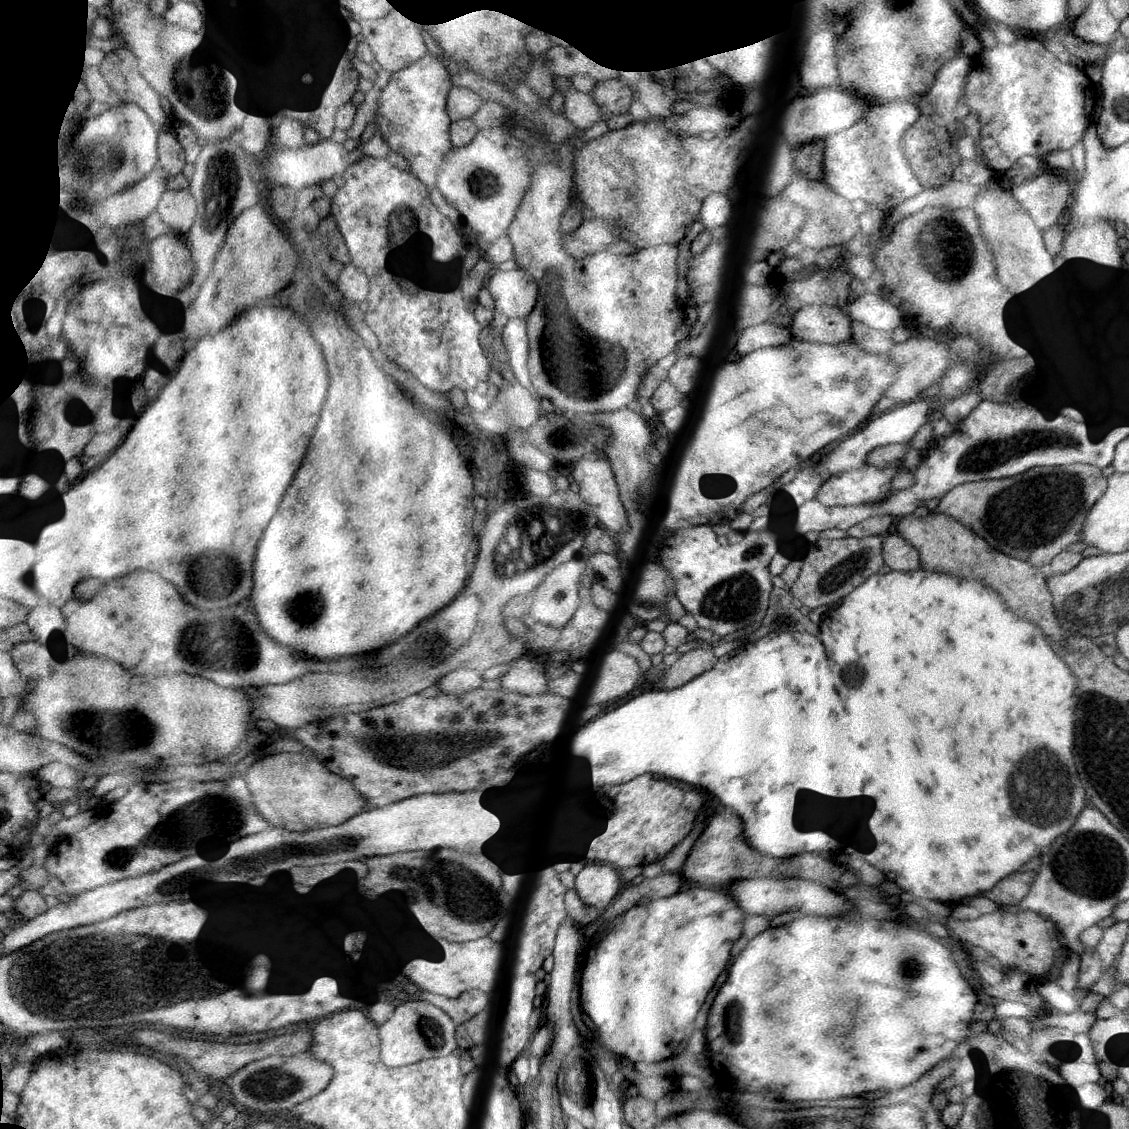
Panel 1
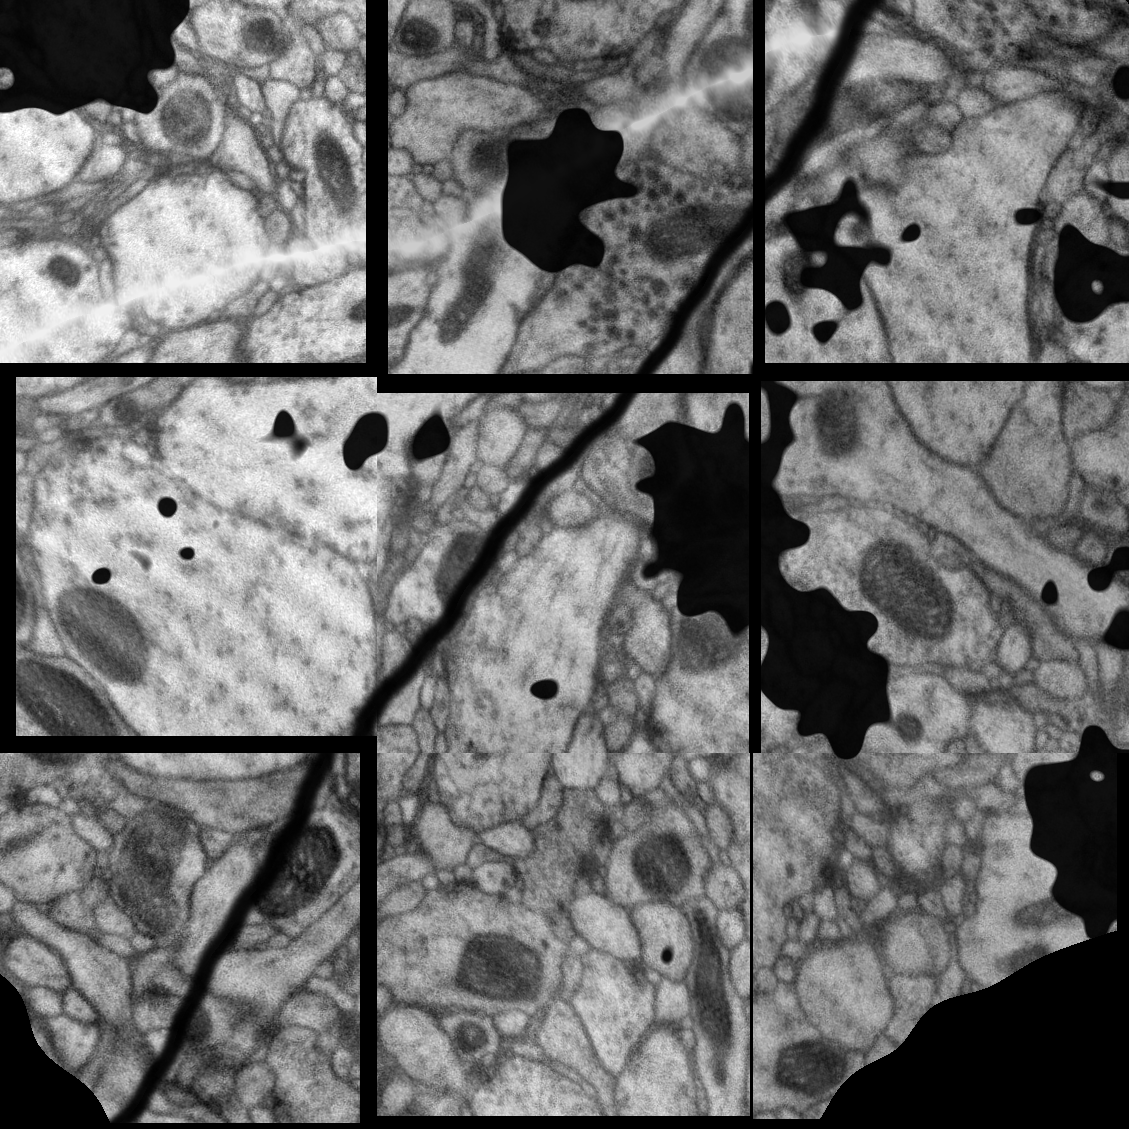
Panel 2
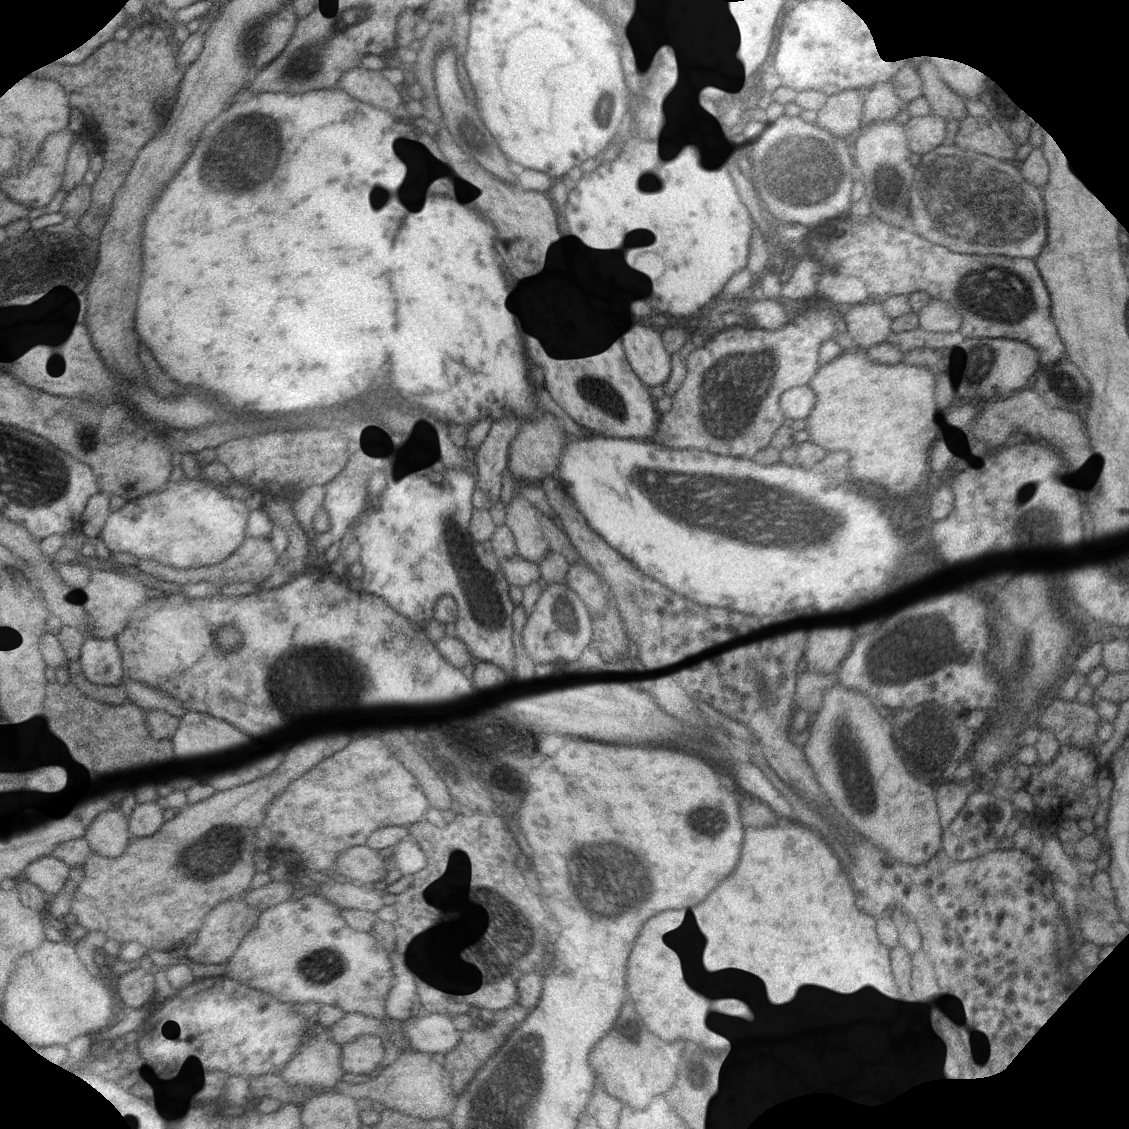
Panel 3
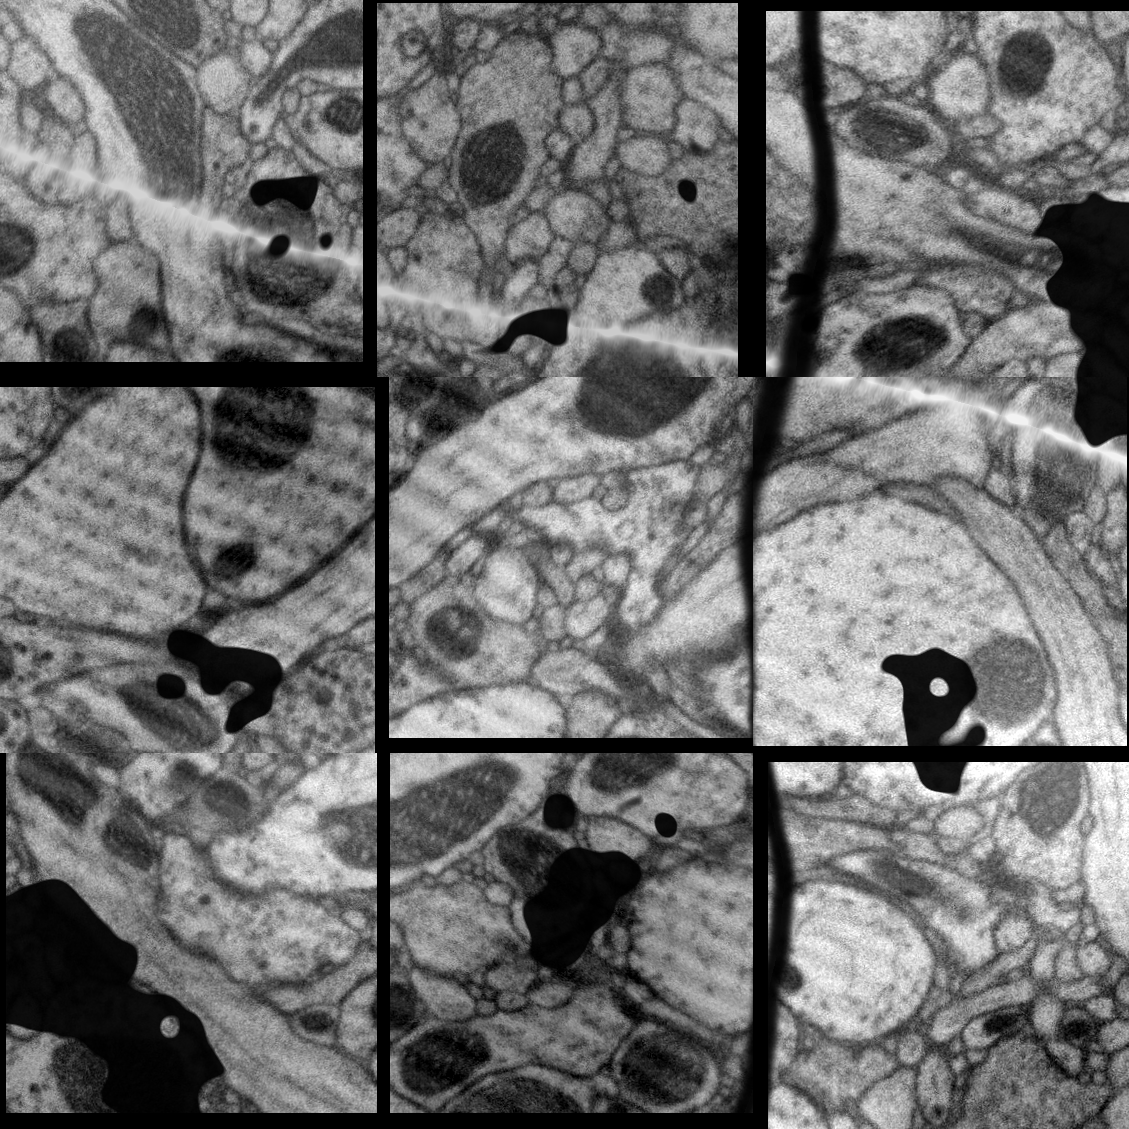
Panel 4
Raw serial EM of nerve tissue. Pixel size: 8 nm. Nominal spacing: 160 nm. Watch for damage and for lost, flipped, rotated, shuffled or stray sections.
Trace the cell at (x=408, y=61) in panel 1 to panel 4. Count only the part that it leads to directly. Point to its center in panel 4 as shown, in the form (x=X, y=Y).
(x=251, y=7)

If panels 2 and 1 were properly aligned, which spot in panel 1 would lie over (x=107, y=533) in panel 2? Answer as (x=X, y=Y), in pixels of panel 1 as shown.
(x=951, y=818)

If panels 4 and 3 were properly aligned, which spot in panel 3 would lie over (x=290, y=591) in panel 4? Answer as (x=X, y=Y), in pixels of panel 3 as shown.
(x=684, y=760)

